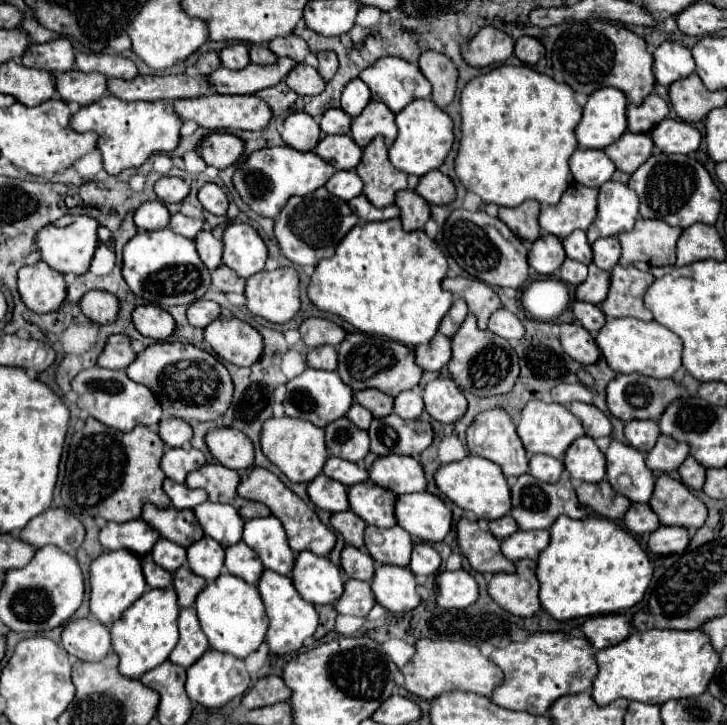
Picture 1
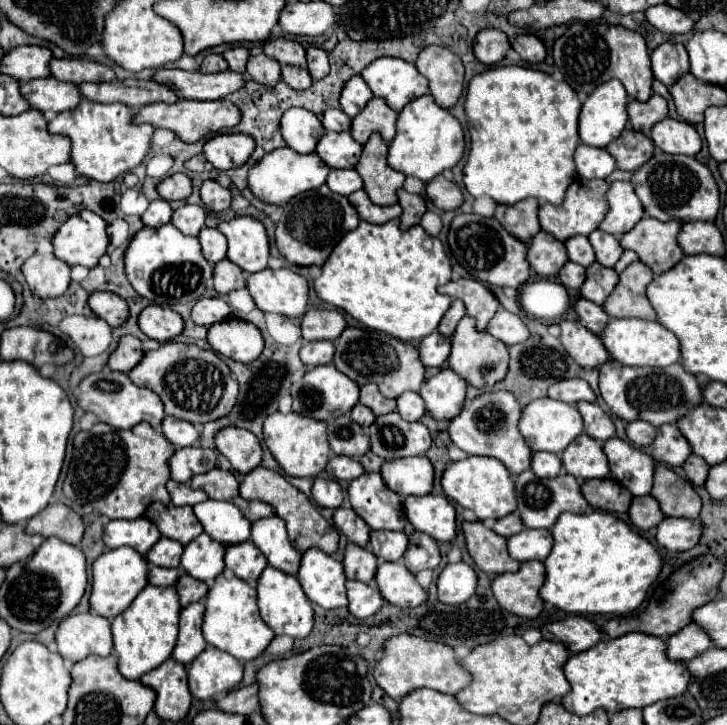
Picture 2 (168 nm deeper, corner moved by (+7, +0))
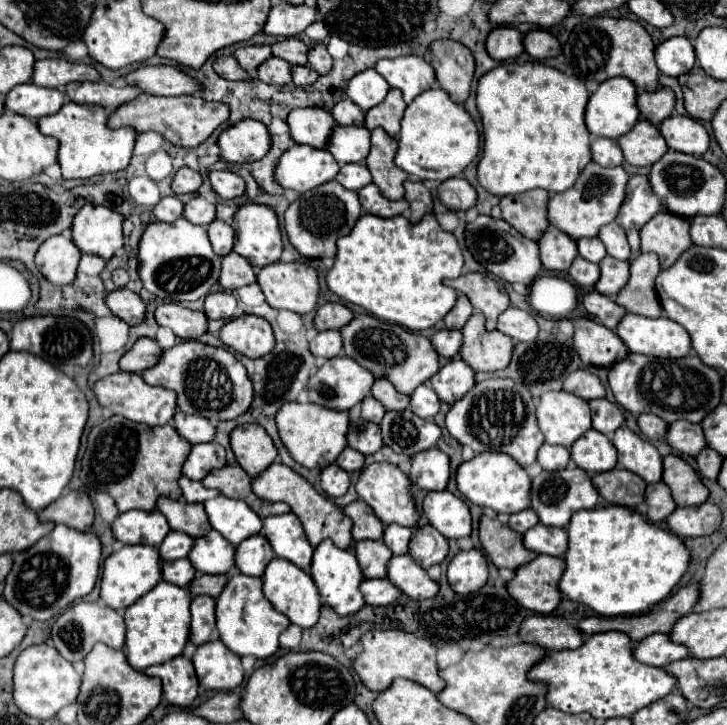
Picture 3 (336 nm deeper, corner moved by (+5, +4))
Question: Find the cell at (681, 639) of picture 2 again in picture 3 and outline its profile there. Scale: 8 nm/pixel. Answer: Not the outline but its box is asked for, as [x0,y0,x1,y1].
[632,635,688,667]

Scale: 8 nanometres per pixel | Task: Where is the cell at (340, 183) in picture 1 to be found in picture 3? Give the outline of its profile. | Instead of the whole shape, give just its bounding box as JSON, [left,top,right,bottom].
[336,163,372,191]

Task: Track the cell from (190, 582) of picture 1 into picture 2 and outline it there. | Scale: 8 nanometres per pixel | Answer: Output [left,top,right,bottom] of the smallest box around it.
[174,573,208,607]

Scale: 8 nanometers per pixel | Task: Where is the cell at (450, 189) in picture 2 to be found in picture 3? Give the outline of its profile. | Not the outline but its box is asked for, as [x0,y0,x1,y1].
[438,177,478,211]

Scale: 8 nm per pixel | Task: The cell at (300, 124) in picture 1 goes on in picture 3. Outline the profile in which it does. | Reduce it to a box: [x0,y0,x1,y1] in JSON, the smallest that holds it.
[288,107,336,149]

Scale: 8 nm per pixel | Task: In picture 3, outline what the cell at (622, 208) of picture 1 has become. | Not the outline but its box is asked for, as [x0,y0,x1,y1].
[616,175,662,261]

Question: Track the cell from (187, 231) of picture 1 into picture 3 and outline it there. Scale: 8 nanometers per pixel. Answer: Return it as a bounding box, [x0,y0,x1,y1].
[184,197,216,227]

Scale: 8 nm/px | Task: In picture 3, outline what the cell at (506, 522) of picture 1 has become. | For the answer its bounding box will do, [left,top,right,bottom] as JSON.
[508,509,538,533]

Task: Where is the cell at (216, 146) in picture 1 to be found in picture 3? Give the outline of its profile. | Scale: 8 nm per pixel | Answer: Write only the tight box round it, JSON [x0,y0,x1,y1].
[218,119,272,163]

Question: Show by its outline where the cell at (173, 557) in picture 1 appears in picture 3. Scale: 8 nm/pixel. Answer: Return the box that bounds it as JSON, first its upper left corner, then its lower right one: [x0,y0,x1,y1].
[158,531,194,561]

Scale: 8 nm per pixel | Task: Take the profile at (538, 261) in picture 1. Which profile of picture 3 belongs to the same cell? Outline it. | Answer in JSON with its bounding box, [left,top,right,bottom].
[540,227,578,271]

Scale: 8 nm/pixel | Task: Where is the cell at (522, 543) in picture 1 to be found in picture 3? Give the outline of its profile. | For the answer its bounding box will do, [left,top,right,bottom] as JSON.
[524,523,568,557]

